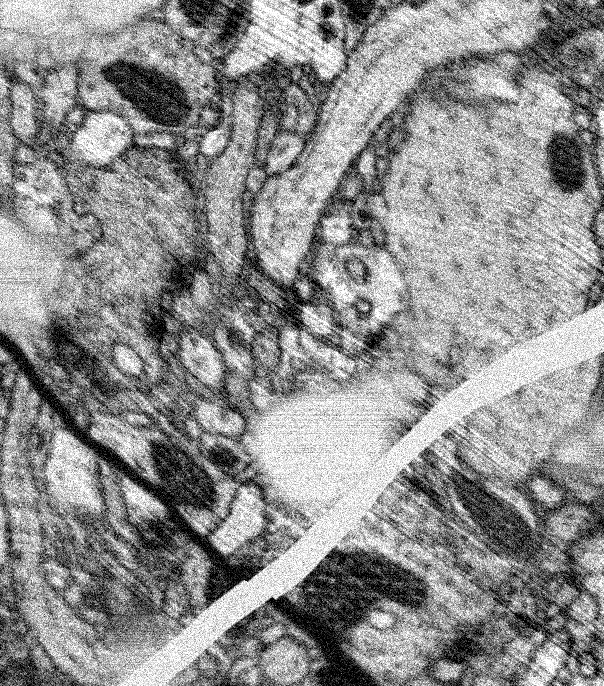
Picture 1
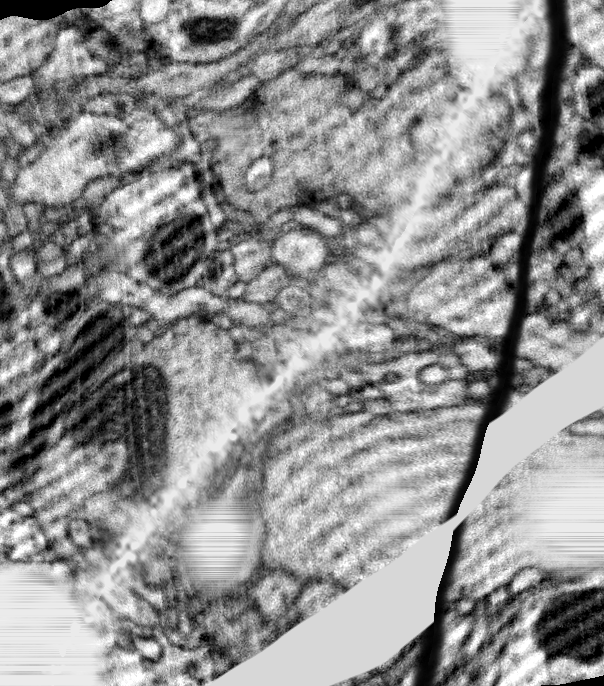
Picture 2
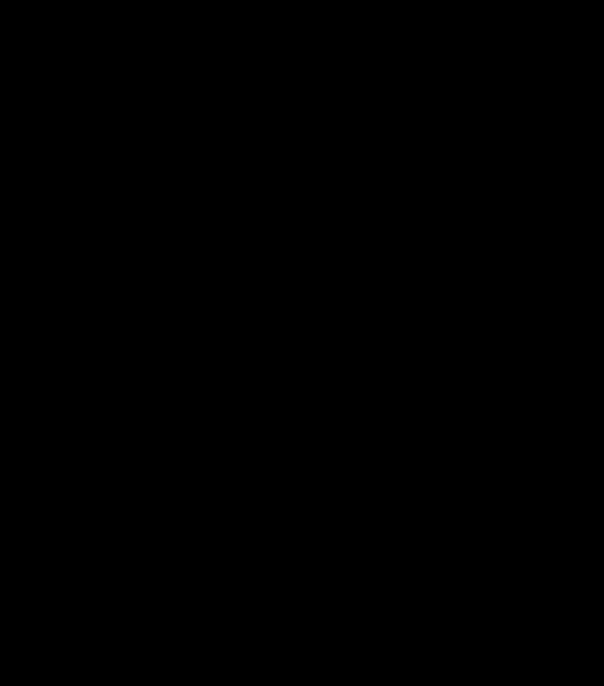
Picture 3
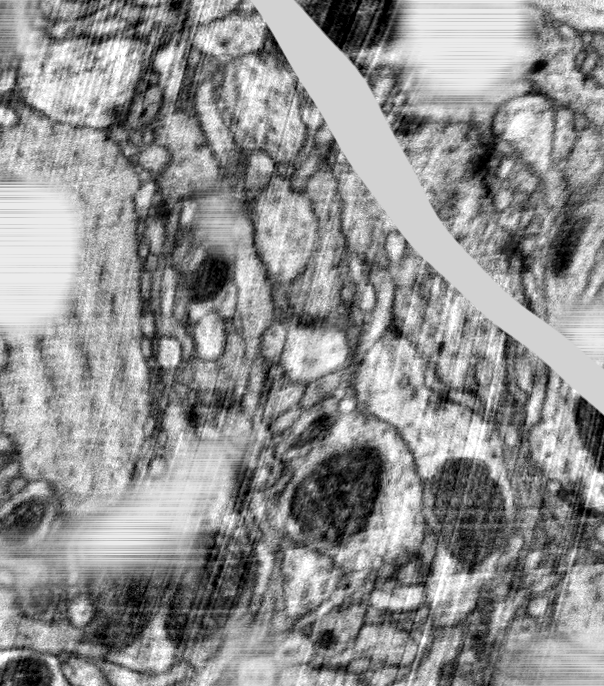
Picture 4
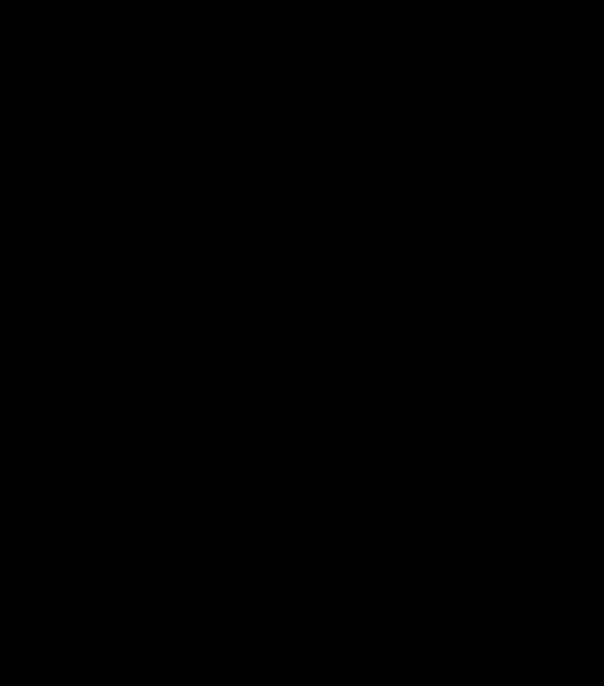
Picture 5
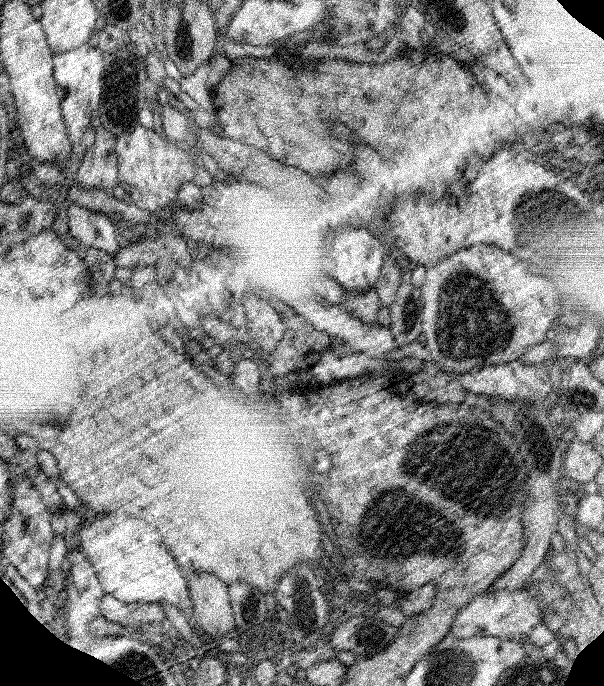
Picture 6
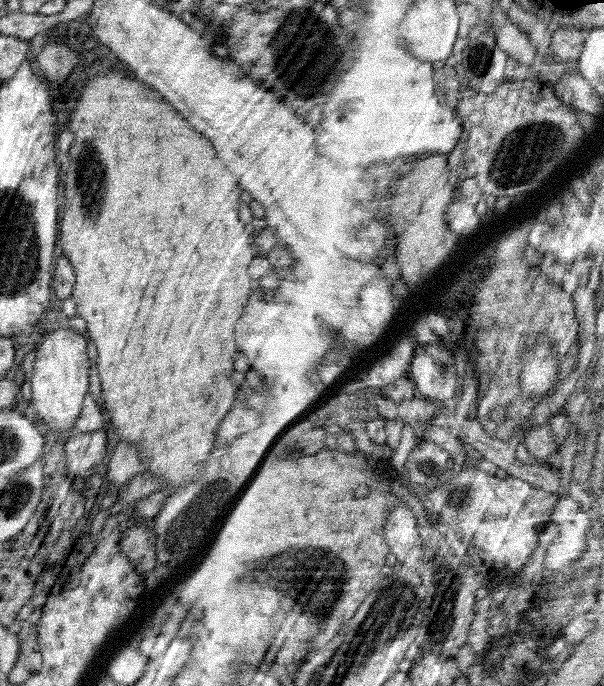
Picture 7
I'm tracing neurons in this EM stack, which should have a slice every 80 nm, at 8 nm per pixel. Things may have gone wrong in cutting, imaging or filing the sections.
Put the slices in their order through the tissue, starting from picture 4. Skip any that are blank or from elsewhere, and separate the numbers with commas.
4, 6, 2, 1, 7

